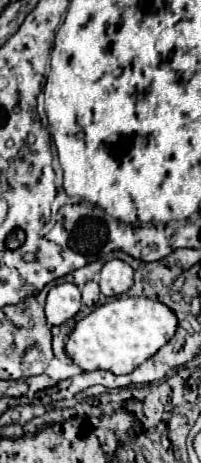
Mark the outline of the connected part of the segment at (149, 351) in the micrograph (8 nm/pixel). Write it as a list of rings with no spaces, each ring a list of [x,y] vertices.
[[[121,295],[105,305],[99,305],[87,317],[77,321],[69,333],[65,351],[83,371],[105,369],[115,375],[125,375],[155,355],[173,337],[175,327],[175,313],[157,299]]]

